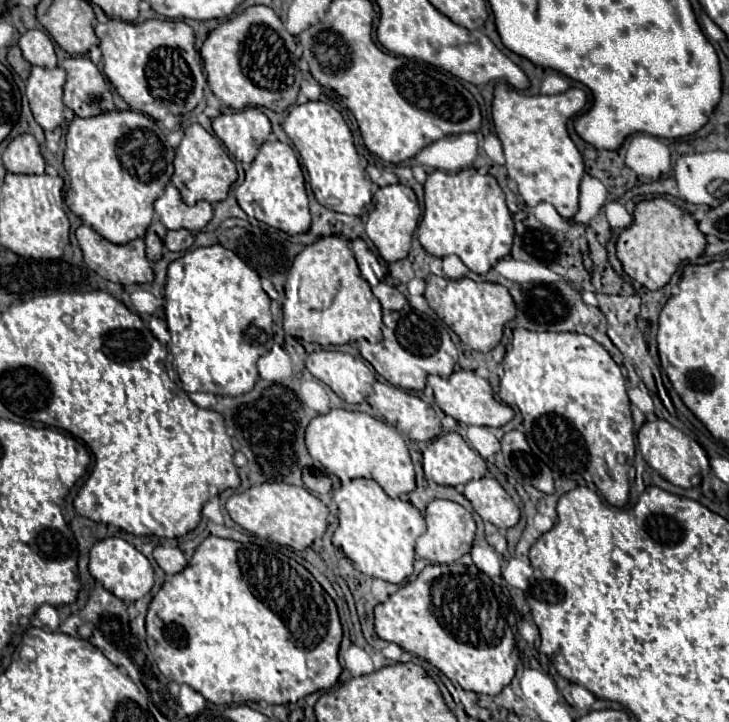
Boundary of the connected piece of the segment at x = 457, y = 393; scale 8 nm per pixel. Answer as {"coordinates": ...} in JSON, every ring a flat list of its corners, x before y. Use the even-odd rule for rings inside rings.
{"coordinates":[[455,371,447,378,428,375,427,383,433,389,434,400,445,415,451,415,461,425,485,425,485,427,503,427,513,419,513,409,505,403,495,401,493,389,487,379,479,377,475,371]]}

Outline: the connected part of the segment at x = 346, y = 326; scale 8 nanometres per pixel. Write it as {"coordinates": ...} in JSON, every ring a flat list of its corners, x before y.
{"coordinates":[[339,235,323,237,295,257,285,283,283,315,285,333,323,347,345,345,361,337,371,343,383,339,381,305,361,277,353,253,349,255,349,241]]}

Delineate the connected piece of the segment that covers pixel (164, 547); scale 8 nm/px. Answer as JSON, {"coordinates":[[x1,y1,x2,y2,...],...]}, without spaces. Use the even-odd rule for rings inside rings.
{"coordinates":[[162,539,155,547,153,557,165,573,179,573,187,567,187,559,174,541]]}

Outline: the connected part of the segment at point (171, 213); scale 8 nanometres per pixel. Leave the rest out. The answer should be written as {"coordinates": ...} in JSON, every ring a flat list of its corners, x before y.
{"coordinates":[[167,185,165,193,155,201,155,213,167,229,189,229,201,231,213,217,213,207,207,201,185,205,179,191]]}

